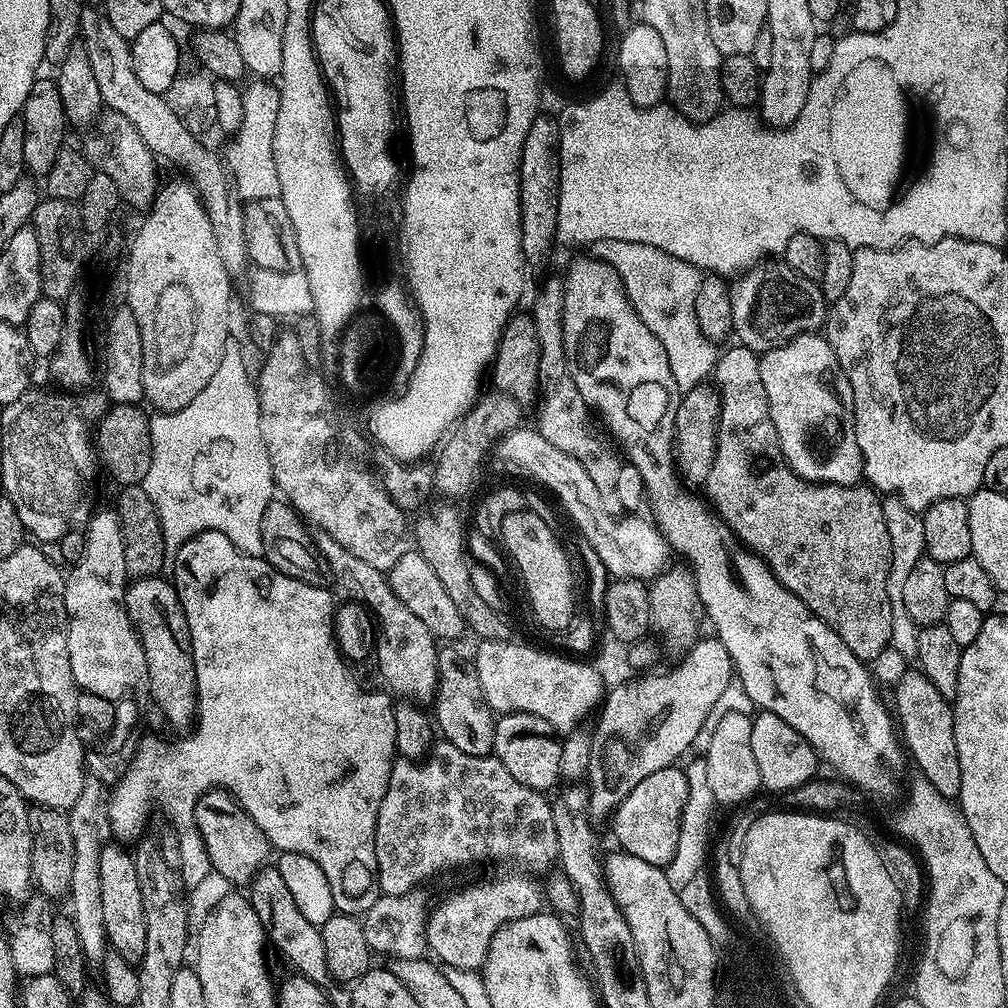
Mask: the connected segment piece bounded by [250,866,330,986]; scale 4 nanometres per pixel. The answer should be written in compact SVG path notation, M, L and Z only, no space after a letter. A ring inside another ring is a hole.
M266 866L261 869L259 875L250 885L250 899L252 909L258 914L260 924L264 928L267 943L271 947L273 944L288 959L288 964L292 967L289 969L293 973L305 976L310 982L321 986L327 985L330 977L328 975L326 951L322 944L320 928L311 924L298 911L298 906L294 902L293 896L290 895L290 890L286 887L282 874L278 874L276 867Z

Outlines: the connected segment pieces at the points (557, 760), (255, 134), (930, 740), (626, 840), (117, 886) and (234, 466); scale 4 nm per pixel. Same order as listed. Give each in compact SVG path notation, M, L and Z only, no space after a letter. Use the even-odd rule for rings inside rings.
M505 712L496 721L494 746L497 760L510 770L510 775L522 786L530 786L536 792L547 793L548 788L555 789L561 783L562 746L556 729L542 718L525 712ZM556 784L556 785L555 785Z
M256 78L251 82L253 84L249 88L243 89L242 126L234 138L236 145L226 155L226 164L236 193L245 202L280 195L278 166L274 164L274 130L278 126L280 89L264 78Z
M913 670L913 672L908 672L901 678L900 685L896 688L894 716L898 721L898 732L902 737L902 743L911 763L913 760L920 767L919 775L926 782L930 782L930 786L934 790L938 790L938 794L942 794L945 800L949 802L955 801L959 797L960 787L962 786L962 770L958 766L958 746L954 742L952 710L953 705L946 698L942 698L942 694L938 694L938 690L934 687L934 682L930 682L930 678L926 678L923 672Z
M676 766L663 768L650 778L642 778L634 790L611 813L612 832L623 851L650 862L651 866L665 869L674 858L682 826L683 808L686 806L688 783L684 772Z
M105 843L100 849L98 870L102 874L102 922L106 926L109 949L122 954L126 962L139 965L142 954L146 954L146 914L142 910L142 890L138 890L138 870L133 853L129 849L127 852L123 843L115 843Z
M236 338L229 339L226 346L226 354L222 354L222 362L218 370L214 370L214 378L206 382L204 389L199 392L190 402L190 406L182 406L177 412L156 412L150 419L150 438L152 439L152 457L150 458L150 470L146 473L143 486L146 494L157 510L161 520L162 535L165 539L165 554L168 558L175 558L178 550L187 540L194 538L199 532L221 532L234 542L234 546L240 552L248 556L263 556L264 543L260 527L262 526L262 514L266 514L266 506L271 504L274 493L277 491L276 479L272 476L272 463L270 454L266 450L266 442L262 438L262 426L260 425L260 393L254 383L254 376L248 373L248 364L244 361L244 352Z

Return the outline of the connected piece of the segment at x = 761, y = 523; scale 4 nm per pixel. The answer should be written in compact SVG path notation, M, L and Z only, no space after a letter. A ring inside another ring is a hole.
M743 346L728 348L719 353L714 369L714 387L720 393L720 421L716 431L716 453L714 454L714 466L710 466L710 474L706 485L706 500L714 509L717 516L727 524L732 535L737 537L739 543L749 552L756 553L786 590L790 590L799 600L807 606L814 615L822 618L854 655L862 661L876 660L885 651L889 651L892 643L892 607L890 606L890 594L886 590L886 582L890 578L890 534L886 531L886 514L881 497L871 487L863 483L858 484L820 484L815 480L807 480L797 474L790 465L788 459L782 454L782 446L778 442L778 430L774 430L774 422L770 418L770 406L766 398L766 386L762 386L762 374L760 373L760 356Z

